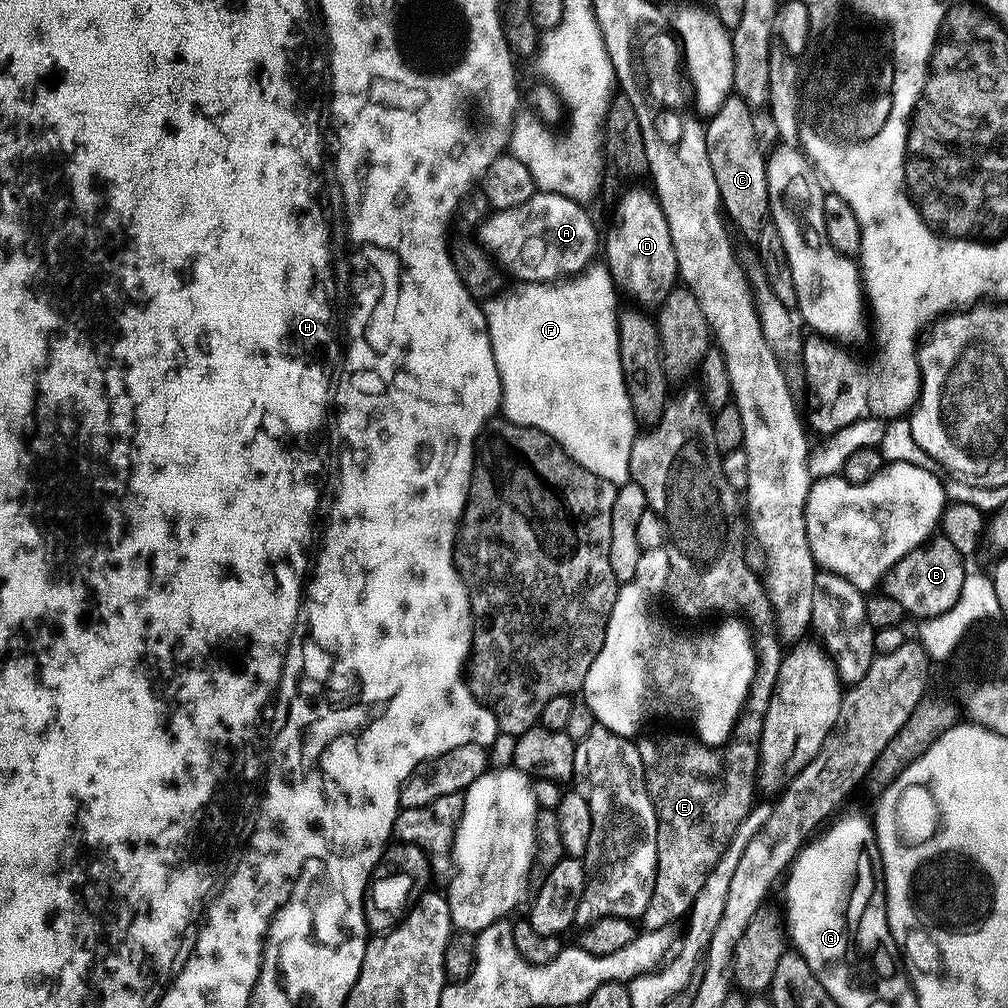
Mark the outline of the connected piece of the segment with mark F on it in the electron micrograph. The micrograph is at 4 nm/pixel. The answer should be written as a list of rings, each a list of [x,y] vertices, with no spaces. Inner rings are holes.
[[[599,262],[593,263],[587,270],[579,273],[575,278],[565,279],[563,282],[528,282],[523,285],[521,292],[514,292],[510,296],[499,295],[483,305],[484,319],[488,322],[488,337],[494,350],[494,362],[498,366],[500,385],[502,386],[502,416],[503,419],[542,430],[552,440],[563,448],[564,452],[574,462],[586,466],[590,474],[598,474],[598,478],[606,478],[617,486],[629,483],[630,450],[634,438],[638,434],[638,417],[632,411],[632,403],[624,385],[624,375],[620,365],[620,351],[618,350],[618,334],[616,333],[616,290],[612,286],[614,276],[607,267],[603,268]]]

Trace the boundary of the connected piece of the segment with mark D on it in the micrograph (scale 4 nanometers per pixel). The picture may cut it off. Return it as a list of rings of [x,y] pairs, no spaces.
[[[628,188],[616,204],[616,228],[608,232],[608,256],[620,279],[628,280],[636,295],[655,305],[662,301],[678,280],[676,251],[670,238],[670,226],[659,200],[644,188]]]

